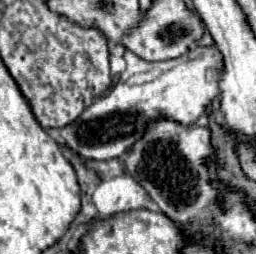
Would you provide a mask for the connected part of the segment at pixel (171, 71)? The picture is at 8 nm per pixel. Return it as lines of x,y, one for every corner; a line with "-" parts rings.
192,47
188,53
168,61
144,61
132,51
126,51
124,59
128,67
120,81
108,93
94,99
76,121
60,129
66,145
82,159
124,157
128,147
142,137
148,121
168,117
190,125
220,93
218,79
224,71
224,61
216,47

